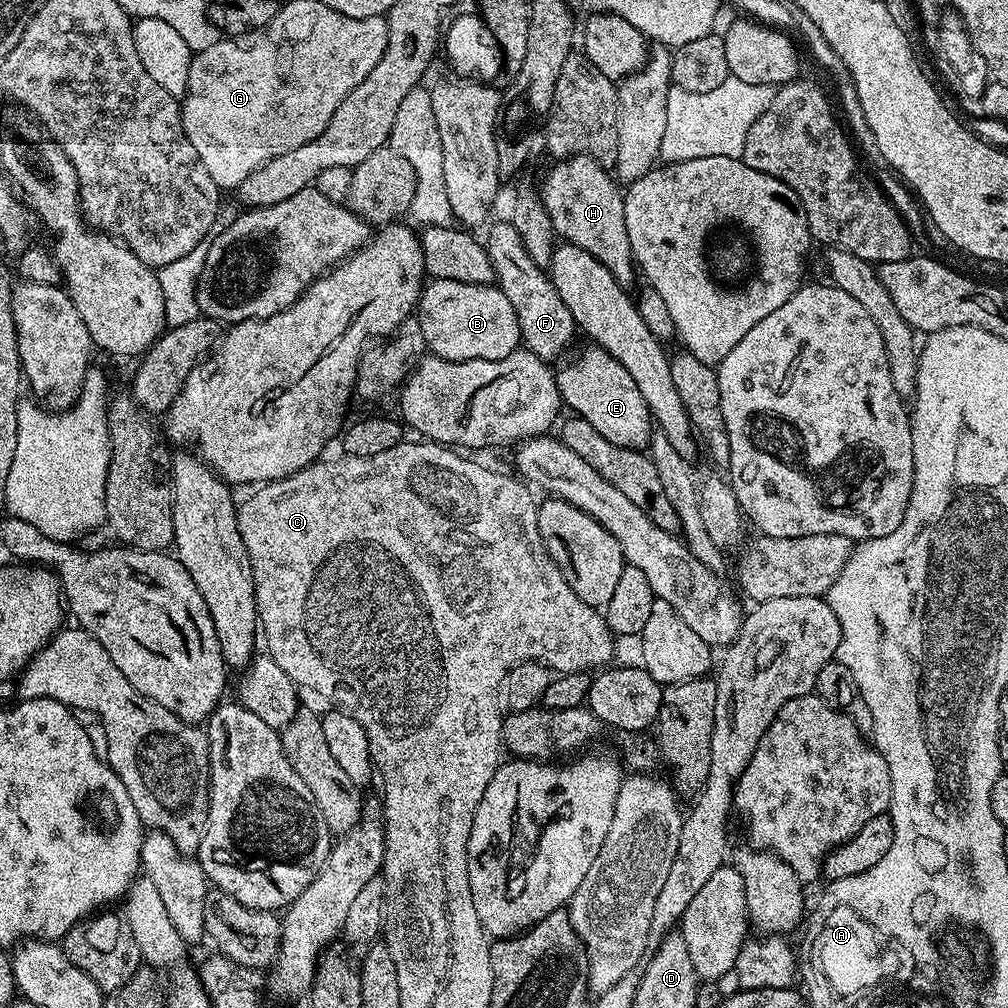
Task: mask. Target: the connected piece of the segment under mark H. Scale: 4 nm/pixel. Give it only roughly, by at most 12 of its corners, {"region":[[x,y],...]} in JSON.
{"region":[[589,156],[538,191],[555,235],[638,276],[624,192]]}

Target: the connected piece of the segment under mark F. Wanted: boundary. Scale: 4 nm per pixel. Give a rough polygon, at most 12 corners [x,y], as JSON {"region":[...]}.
{"region":[[504,218],[482,243],[523,347],[540,360],[578,336],[547,271]]}

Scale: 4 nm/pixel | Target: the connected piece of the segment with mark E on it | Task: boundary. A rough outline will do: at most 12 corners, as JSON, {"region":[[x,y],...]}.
{"region":[[587,346],[555,373],[561,401],[606,442],[647,449],[630,373]]}

